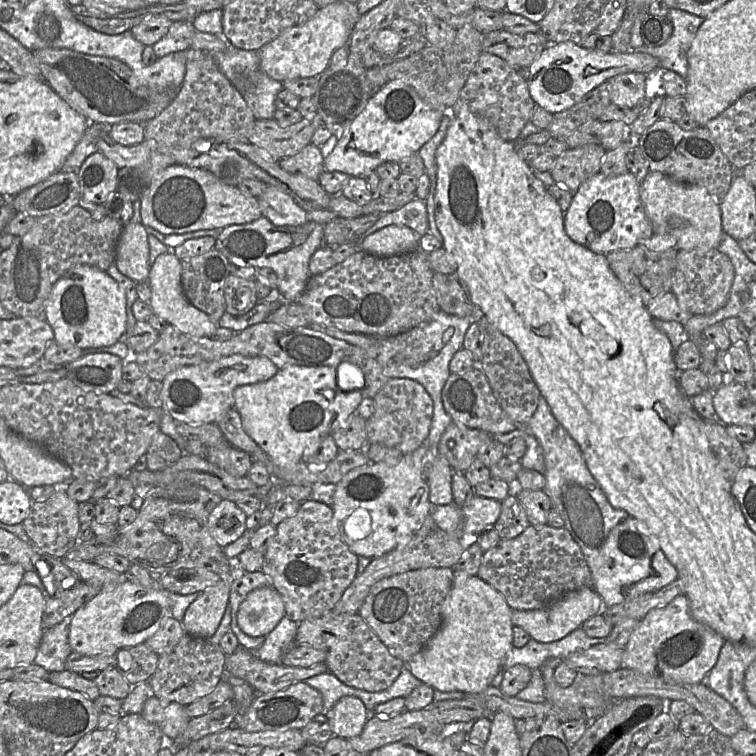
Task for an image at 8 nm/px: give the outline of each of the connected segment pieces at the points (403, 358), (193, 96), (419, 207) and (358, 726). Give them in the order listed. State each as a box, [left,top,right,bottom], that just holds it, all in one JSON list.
[[308,308,485,446],[144,48,256,146],[365,199,429,236],[327,696,369,740]]

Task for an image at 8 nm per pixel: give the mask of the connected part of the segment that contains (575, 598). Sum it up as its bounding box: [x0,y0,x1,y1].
[512,587,604,643]

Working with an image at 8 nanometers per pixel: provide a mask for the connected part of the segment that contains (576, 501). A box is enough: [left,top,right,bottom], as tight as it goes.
[492,395,630,567]

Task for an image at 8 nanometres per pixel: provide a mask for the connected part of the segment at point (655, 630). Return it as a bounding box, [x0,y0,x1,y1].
[622,594,725,683]

